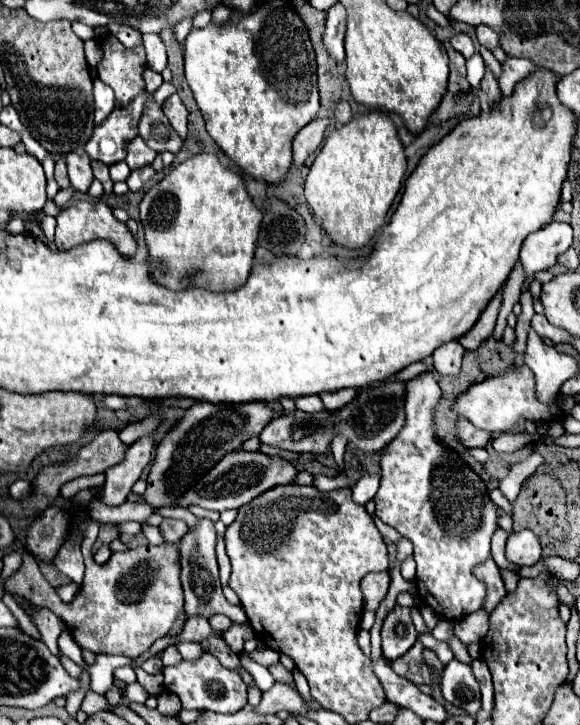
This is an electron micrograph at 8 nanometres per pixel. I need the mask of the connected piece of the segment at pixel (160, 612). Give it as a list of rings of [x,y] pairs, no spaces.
[[[91,520],[85,538],[81,546],[82,555],[85,564],[85,578],[81,582],[81,588],[77,592],[77,596],[73,598],[73,602],[65,604],[61,602],[61,598],[57,596],[55,588],[43,578],[43,574],[39,572],[37,562],[27,554],[24,542],[21,538],[17,539],[15,551],[22,553],[23,562],[21,567],[9,578],[3,580],[3,590],[9,594],[21,594],[23,598],[27,598],[31,604],[37,604],[39,608],[47,608],[51,612],[55,612],[69,628],[71,636],[75,638],[75,642],[79,644],[81,650],[89,650],[93,654],[123,654],[129,658],[137,658],[143,652],[149,650],[149,646],[163,638],[175,618],[179,616],[179,612],[183,610],[183,590],[181,590],[181,582],[179,582],[179,556],[177,556],[177,544],[161,544],[161,546],[137,546],[133,550],[127,552],[115,552],[107,564],[99,566],[93,556],[91,556],[91,548],[95,543],[99,533],[100,523]]]

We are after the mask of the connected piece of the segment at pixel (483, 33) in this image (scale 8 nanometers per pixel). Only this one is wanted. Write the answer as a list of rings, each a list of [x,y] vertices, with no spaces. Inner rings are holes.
[[[477,26],[477,40],[481,46],[487,46],[489,50],[493,50],[495,46],[499,46],[497,42],[497,34],[491,30],[491,28],[485,28],[485,26]]]

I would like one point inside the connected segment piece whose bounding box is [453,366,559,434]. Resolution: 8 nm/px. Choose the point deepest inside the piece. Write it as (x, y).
(496, 404)

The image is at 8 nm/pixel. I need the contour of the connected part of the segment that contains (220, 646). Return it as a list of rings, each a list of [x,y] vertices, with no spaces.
[[[209,636],[207,640],[203,640],[203,642],[199,642],[201,646],[203,646],[203,650],[205,652],[209,652],[209,654],[213,654],[225,668],[229,668],[229,670],[235,670],[235,672],[239,672],[239,676],[243,678],[243,682],[247,684],[247,686],[255,686],[255,680],[253,680],[253,676],[241,666],[241,662],[239,662],[239,656],[225,644],[225,640],[221,638],[221,636]]]

